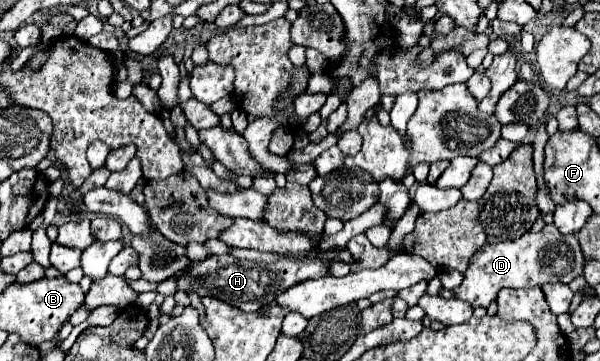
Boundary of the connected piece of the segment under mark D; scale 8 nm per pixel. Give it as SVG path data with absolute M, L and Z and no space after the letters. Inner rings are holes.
M550 223L538 233L524 233L522 237L506 243L486 245L476 251L470 259L470 265L464 273L464 281L452 289L456 299L470 303L472 307L488 307L492 299L496 299L502 287L534 287L544 283L570 283L576 275L582 275L584 257L576 239L572 235L560 235L558 229Z

